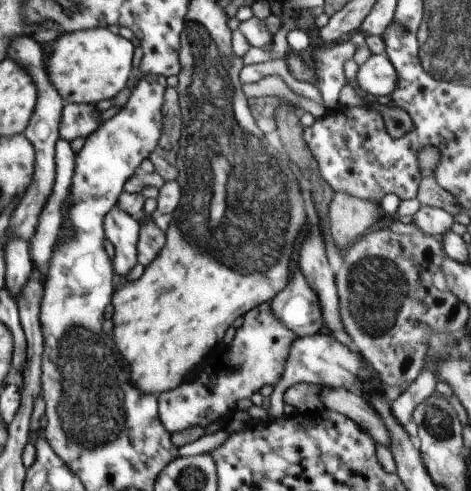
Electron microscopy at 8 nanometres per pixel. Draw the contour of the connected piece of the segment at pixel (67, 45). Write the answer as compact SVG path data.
M93 27L61 33L50 42L51 49L43 56L49 82L65 103L97 104L113 96L127 84L131 72L132 44L105 27Z

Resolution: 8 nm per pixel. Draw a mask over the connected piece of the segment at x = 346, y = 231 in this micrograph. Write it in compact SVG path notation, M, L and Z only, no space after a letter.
M335 191L329 202L327 216L327 233L335 250L343 254L348 244L363 236L381 214L378 203Z

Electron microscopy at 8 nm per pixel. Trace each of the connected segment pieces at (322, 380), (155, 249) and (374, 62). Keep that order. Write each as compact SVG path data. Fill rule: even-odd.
M313 334L313 336L302 336L299 340L291 342L289 346L290 353L287 354L286 365L283 366L283 374L279 382L275 382L273 390L269 397L269 419L283 418L282 394L286 388L297 383L315 384L331 388L345 388L355 394L381 394L383 397L383 388L377 372L361 357L355 349L349 350L347 346L339 344L335 338L325 334Z
M141 213L142 215L138 220L138 235L135 250L137 250L137 262L145 267L158 256L159 250L165 244L166 235L165 232L157 228L153 222L154 217L152 217L152 214Z
M384 53L372 54L358 66L355 87L370 99L391 94L395 90L397 75Z

